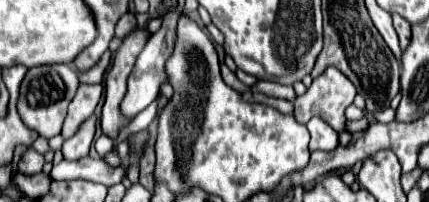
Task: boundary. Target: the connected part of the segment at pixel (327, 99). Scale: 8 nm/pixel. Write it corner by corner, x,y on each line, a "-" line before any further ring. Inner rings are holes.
328,67
312,81
308,91
294,101
294,119
308,123
312,117
324,119
338,133
344,131
344,109
354,101
356,87
338,69

